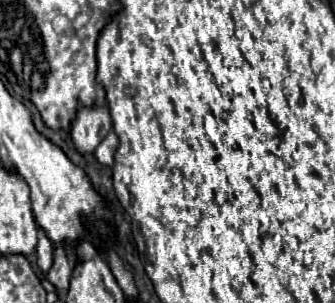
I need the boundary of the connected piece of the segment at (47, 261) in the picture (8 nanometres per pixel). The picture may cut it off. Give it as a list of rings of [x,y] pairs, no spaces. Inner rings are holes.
[[[39,230],[39,244],[37,244],[37,268],[47,274],[53,266],[53,242],[45,236],[43,230]]]

